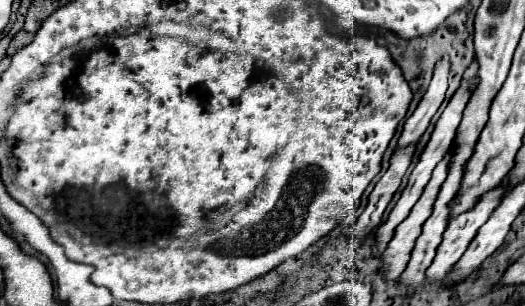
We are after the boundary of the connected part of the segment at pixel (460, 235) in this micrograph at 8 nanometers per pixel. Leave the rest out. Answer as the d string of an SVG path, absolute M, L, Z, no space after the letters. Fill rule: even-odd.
M503 182L495 190L487 192L473 210L469 210L449 222L449 226L443 234L443 242L437 248L437 256L435 256L433 264L427 268L427 276L431 276L431 280L439 280L439 276L449 274L453 264L463 256L469 242L475 238L477 230L487 222L487 218L499 204L501 190L503 190Z

